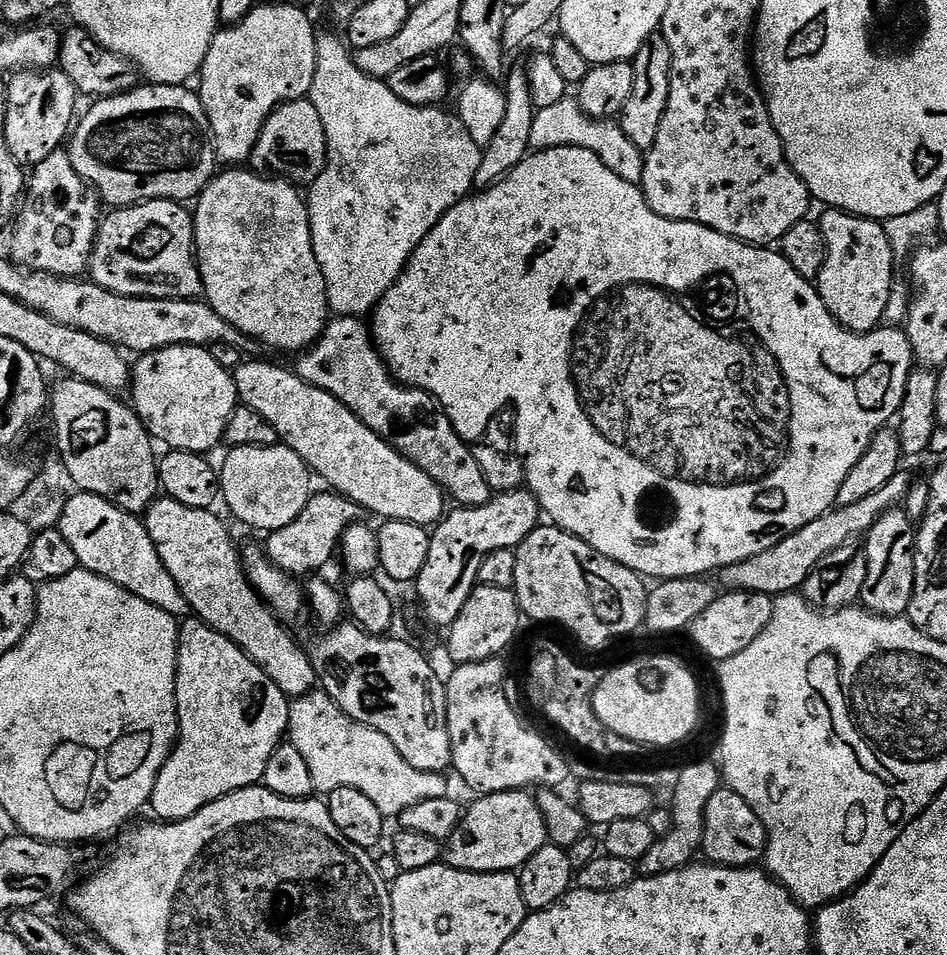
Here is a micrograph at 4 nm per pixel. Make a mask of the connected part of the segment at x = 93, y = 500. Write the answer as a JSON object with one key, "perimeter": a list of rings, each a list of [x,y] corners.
{"perimeter":[[[81,491],[75,495],[64,500],[58,527],[66,542],[70,542],[70,550],[78,554],[80,567],[114,582],[119,588],[130,590],[130,594],[142,598],[142,602],[150,602],[150,606],[158,606],[158,610],[166,610],[166,614],[187,617],[190,609],[186,594],[178,590],[178,582],[170,578],[170,570],[166,570],[162,558],[158,558],[158,550],[143,519],[123,512],[101,496]]]}

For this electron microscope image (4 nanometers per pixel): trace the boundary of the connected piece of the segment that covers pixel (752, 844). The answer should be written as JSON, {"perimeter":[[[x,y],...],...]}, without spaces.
{"perimeter":[[[721,786],[706,805],[706,822],[702,834],[702,856],[705,861],[723,864],[725,868],[750,868],[765,859],[768,850],[766,826],[746,806],[746,798],[734,794],[734,790]]]}

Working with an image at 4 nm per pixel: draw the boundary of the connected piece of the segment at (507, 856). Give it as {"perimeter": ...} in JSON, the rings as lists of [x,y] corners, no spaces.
{"perimeter":[[[531,791],[490,792],[477,795],[475,799],[476,801],[469,808],[467,805],[466,811],[460,817],[459,826],[456,827],[451,838],[446,841],[446,847],[443,849],[443,859],[452,868],[467,872],[516,872],[548,843],[544,815]]]}

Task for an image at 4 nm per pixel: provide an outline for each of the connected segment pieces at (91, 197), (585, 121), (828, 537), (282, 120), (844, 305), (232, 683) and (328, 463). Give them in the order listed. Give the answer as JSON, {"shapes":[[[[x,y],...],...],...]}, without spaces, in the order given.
{"shapes":[[[[67,151],[50,154],[46,162],[38,162],[31,169],[26,180],[23,201],[14,217],[12,228],[11,259],[23,268],[34,272],[49,272],[61,278],[80,278],[88,272],[88,260],[92,257],[92,247],[96,241],[96,231],[102,219],[102,201],[96,189],[86,183],[74,170]]],[[[566,98],[554,106],[536,109],[534,127],[530,129],[530,142],[536,150],[566,146],[585,148],[598,154],[598,158],[602,158],[602,162],[610,166],[610,170],[614,170],[618,178],[626,178],[626,182],[631,184],[640,184],[644,178],[645,153],[636,148],[634,142],[630,142],[630,138],[626,138],[615,119],[596,120],[588,116],[576,98]]],[[[900,471],[877,490],[851,506],[836,506],[831,512],[820,516],[814,522],[802,526],[794,534],[790,534],[778,546],[770,546],[770,550],[762,550],[762,554],[754,554],[754,558],[746,558],[734,566],[720,569],[718,578],[721,583],[727,582],[732,592],[757,592],[770,597],[785,596],[788,592],[796,592],[812,576],[812,571],[827,558],[831,552],[839,550],[843,544],[851,542],[855,536],[863,537],[875,526],[887,512],[903,505],[906,494],[910,490],[913,477],[907,471]]],[[[311,99],[288,100],[279,104],[270,114],[262,134],[252,151],[250,168],[253,172],[271,174],[281,180],[297,186],[311,186],[322,174],[328,161],[326,130],[322,126],[322,117],[312,105]]],[[[839,210],[825,211],[825,216],[818,220],[824,241],[828,243],[826,262],[822,266],[818,277],[818,291],[826,310],[844,328],[851,332],[874,332],[883,325],[883,315],[886,304],[890,301],[891,288],[894,283],[892,264],[894,257],[891,252],[890,242],[884,233],[883,223],[867,220],[865,216],[851,216],[848,212]]],[[[188,618],[179,625],[180,649],[176,659],[176,713],[180,735],[176,746],[154,782],[150,812],[160,822],[185,820],[210,802],[231,792],[259,785],[264,779],[270,754],[285,739],[288,730],[289,697],[260,669],[255,660],[230,638],[218,634],[199,618]]],[[[245,359],[239,366],[237,366],[237,368],[235,368],[234,379],[236,382],[236,395],[239,403],[250,410],[258,410],[258,414],[262,414],[262,418],[266,418],[266,422],[270,422],[270,426],[274,426],[274,430],[278,430],[280,443],[285,444],[290,450],[294,450],[294,454],[298,454],[298,458],[302,458],[302,462],[306,462],[309,472],[315,474],[319,479],[321,476],[321,478],[328,483],[325,485],[327,485],[331,491],[341,496],[345,496],[348,500],[353,500],[362,510],[368,511],[369,508],[374,515],[380,516],[379,519],[381,521],[401,520],[402,522],[414,522],[415,524],[422,524],[425,526],[435,526],[444,519],[446,515],[446,507],[444,508],[446,493],[440,489],[438,482],[434,482],[434,478],[430,478],[430,474],[426,474],[414,462],[407,460],[407,458],[396,448],[390,447],[381,436],[374,434],[374,430],[370,430],[370,426],[363,424],[361,420],[347,408],[347,406],[342,404],[338,398],[331,396],[326,390],[322,390],[318,386],[308,383],[308,381],[301,378],[301,376],[296,375],[291,367],[279,368],[278,365],[267,364],[264,360]]]]}

